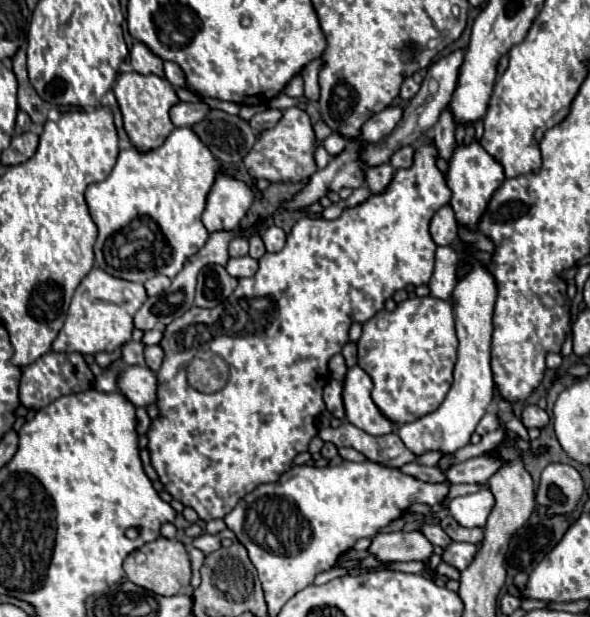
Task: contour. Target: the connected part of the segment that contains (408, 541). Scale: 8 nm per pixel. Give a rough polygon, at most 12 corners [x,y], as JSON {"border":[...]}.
{"border":[[419,529],[381,533],[369,551],[383,563],[423,561],[433,543]]}

